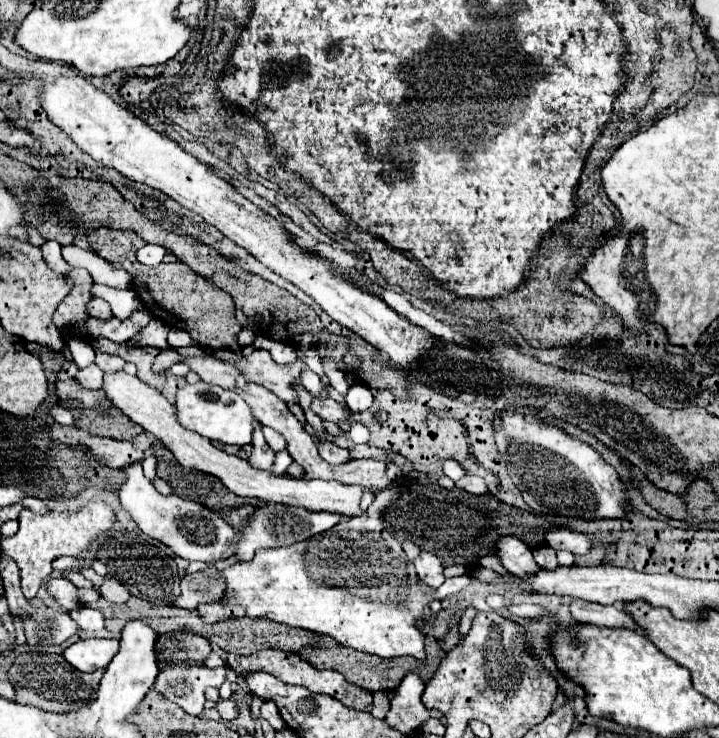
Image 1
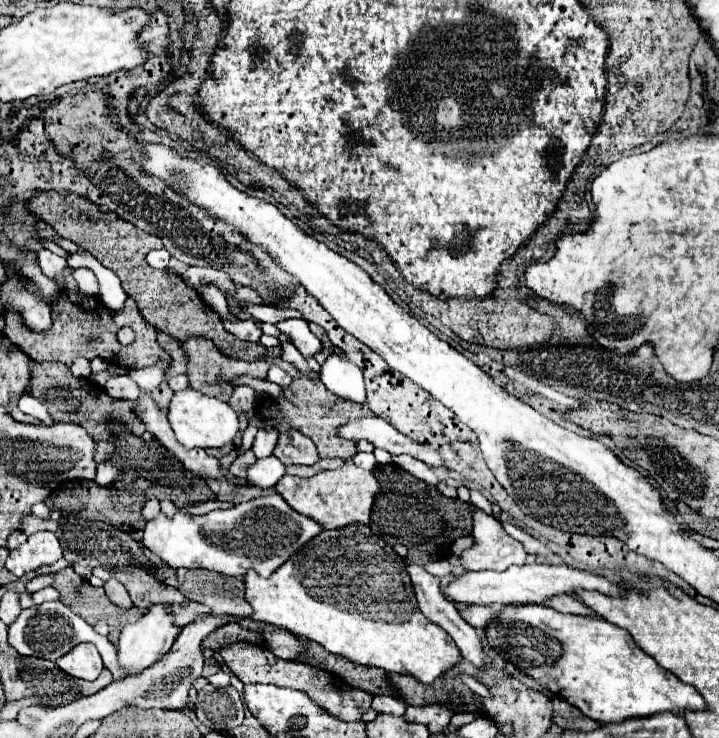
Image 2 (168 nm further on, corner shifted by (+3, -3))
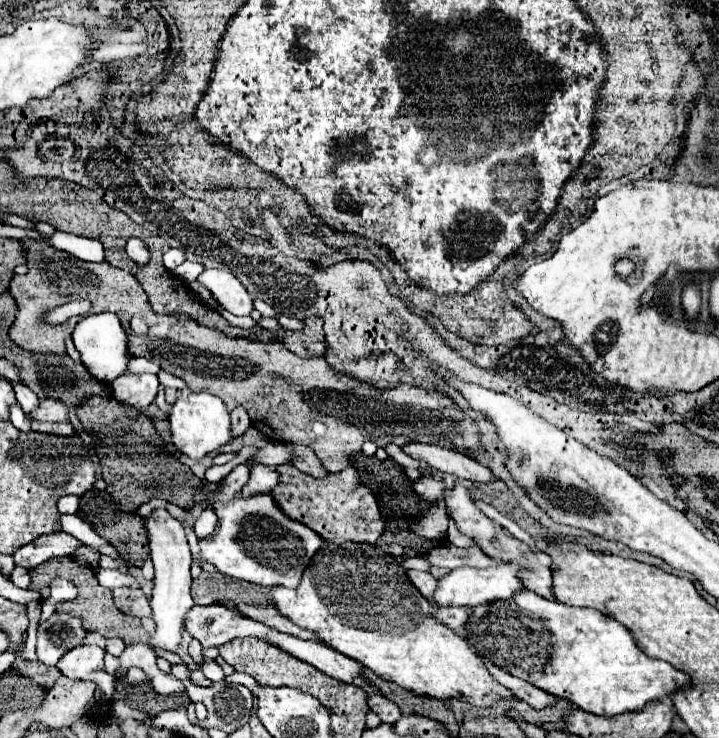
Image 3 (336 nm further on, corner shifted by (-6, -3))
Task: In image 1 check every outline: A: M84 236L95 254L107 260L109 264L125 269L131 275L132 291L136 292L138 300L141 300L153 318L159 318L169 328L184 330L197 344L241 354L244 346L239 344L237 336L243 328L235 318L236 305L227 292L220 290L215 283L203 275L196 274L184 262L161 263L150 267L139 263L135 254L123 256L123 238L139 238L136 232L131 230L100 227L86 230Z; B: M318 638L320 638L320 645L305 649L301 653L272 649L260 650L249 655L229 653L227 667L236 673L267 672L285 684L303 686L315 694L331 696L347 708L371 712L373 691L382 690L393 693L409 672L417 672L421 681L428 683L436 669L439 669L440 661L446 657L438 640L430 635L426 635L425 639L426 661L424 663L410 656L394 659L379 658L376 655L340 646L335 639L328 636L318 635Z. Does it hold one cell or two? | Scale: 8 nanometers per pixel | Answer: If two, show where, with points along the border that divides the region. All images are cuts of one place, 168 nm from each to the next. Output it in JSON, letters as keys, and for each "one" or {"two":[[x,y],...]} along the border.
{"A":"one","B":{"two":[[299,654],[318,669],[324,668],[337,671],[351,683],[371,692]]}}

